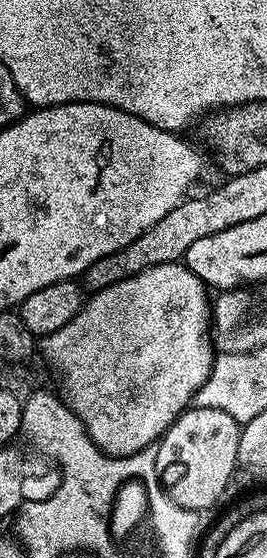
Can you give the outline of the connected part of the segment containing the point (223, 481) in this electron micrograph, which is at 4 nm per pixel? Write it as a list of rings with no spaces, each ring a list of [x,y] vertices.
[[[192,406],[183,414],[178,415],[175,424],[164,433],[155,447],[157,470],[160,473],[166,473],[167,484],[165,490],[174,503],[190,511],[206,513],[226,493],[227,486],[231,483],[231,474],[237,471],[239,461],[237,445],[239,444],[240,430],[241,425],[238,421],[229,417],[229,413],[221,413],[221,409],[205,409],[204,407]]]

